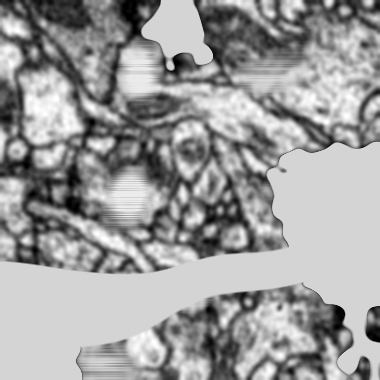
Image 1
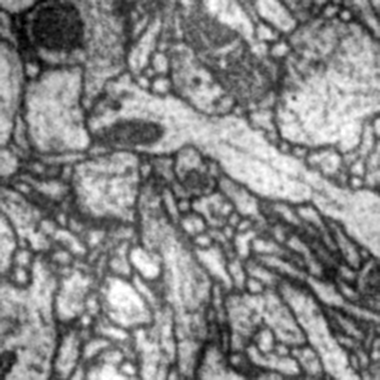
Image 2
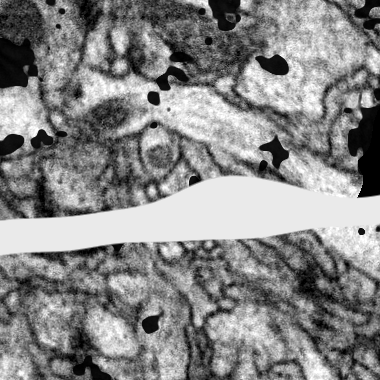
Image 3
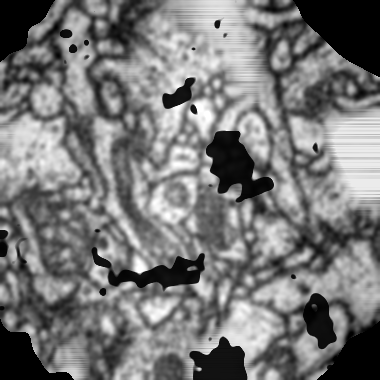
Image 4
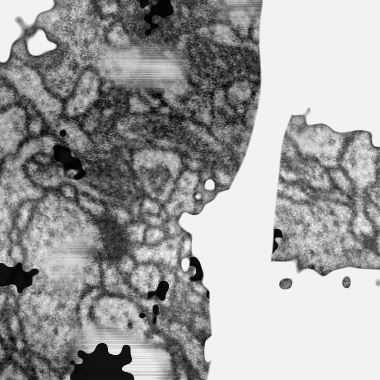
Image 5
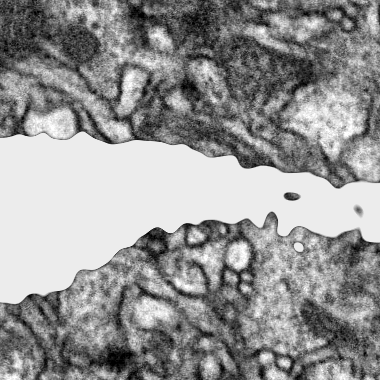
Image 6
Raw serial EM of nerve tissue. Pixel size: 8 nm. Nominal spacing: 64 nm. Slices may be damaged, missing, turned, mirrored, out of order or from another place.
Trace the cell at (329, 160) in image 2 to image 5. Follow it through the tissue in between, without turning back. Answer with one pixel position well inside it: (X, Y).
(360, 164)

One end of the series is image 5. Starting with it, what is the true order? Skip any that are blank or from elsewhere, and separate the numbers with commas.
5, 6, 4, 1, 3, 2

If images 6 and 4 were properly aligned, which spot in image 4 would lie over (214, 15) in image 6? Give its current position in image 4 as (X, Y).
(52, 301)

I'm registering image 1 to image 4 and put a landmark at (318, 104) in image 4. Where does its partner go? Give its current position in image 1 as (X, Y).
(163, 378)

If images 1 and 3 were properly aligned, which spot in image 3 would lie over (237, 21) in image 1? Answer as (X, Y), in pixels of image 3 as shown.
(199, 21)

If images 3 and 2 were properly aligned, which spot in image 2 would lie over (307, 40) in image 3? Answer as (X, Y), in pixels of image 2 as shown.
(349, 72)

